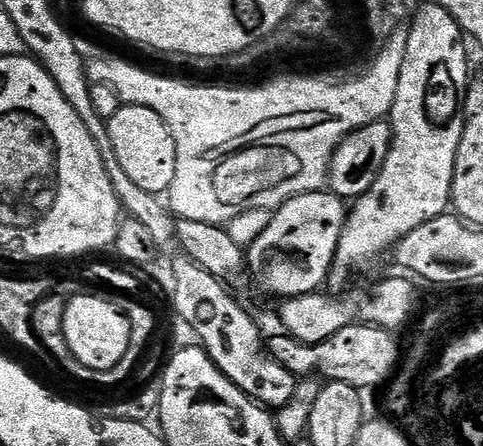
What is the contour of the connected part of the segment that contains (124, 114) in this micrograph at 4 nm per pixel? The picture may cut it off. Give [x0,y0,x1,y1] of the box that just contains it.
[106,104,177,196]

